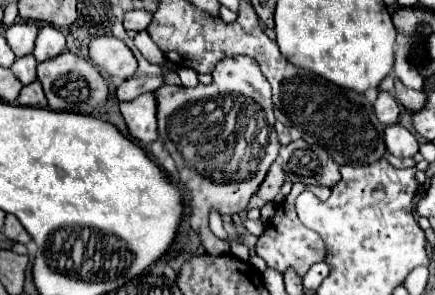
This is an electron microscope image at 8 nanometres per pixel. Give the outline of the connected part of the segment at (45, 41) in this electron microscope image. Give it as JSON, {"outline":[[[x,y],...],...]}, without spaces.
{"outline":[[[43,26],[39,30],[39,36],[37,36],[37,42],[35,42],[35,50],[33,50],[33,56],[37,62],[43,62],[43,60],[51,60],[55,56],[59,56],[61,52],[65,52],[65,34],[59,30],[59,28],[53,28],[53,26]]]}

